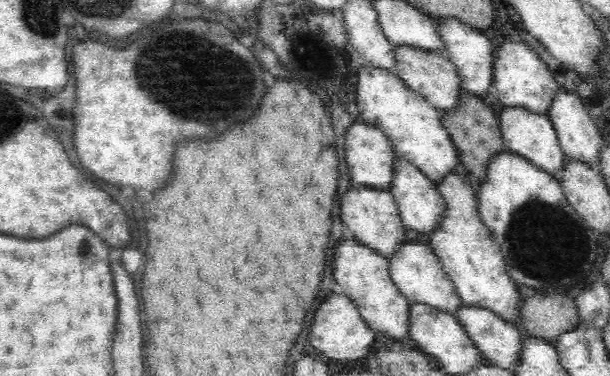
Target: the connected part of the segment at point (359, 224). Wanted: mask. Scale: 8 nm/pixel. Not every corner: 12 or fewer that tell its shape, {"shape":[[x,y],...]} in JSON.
{"shape":[[351,183],[339,199],[347,235],[387,259],[406,227],[390,190]]}

